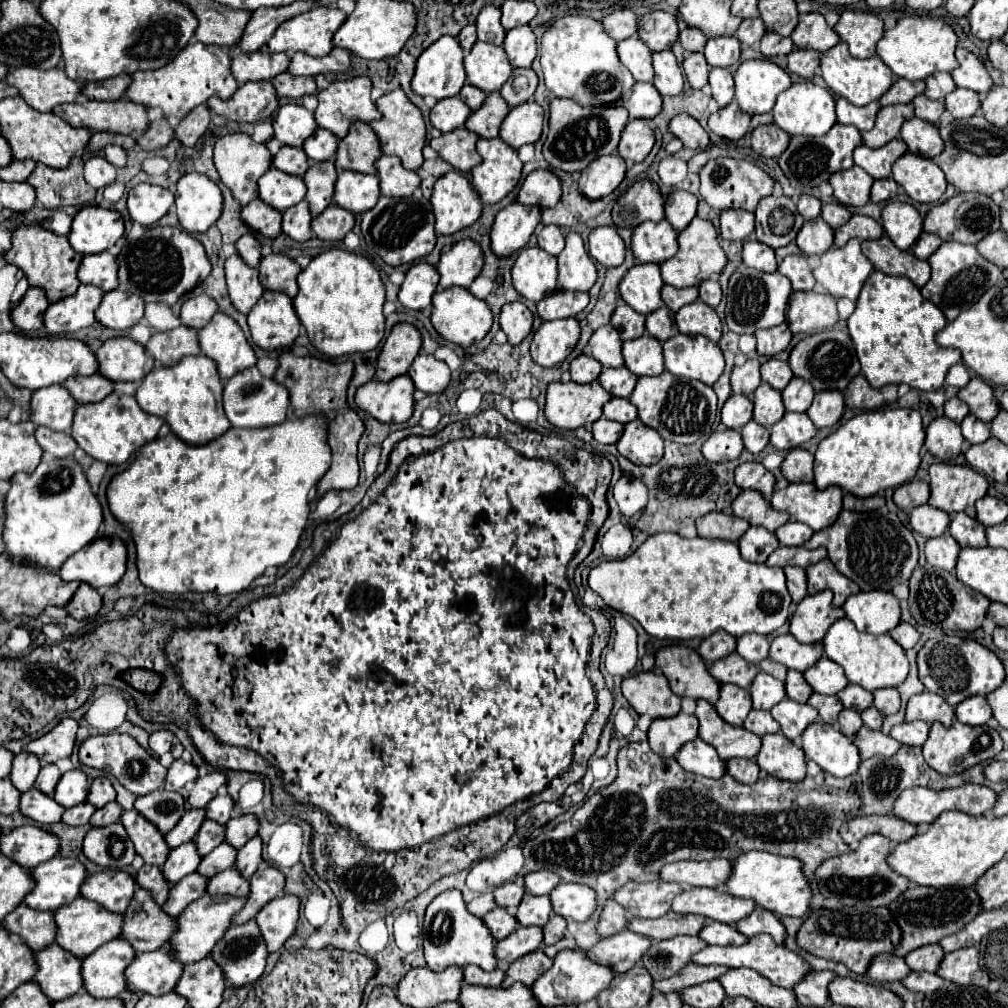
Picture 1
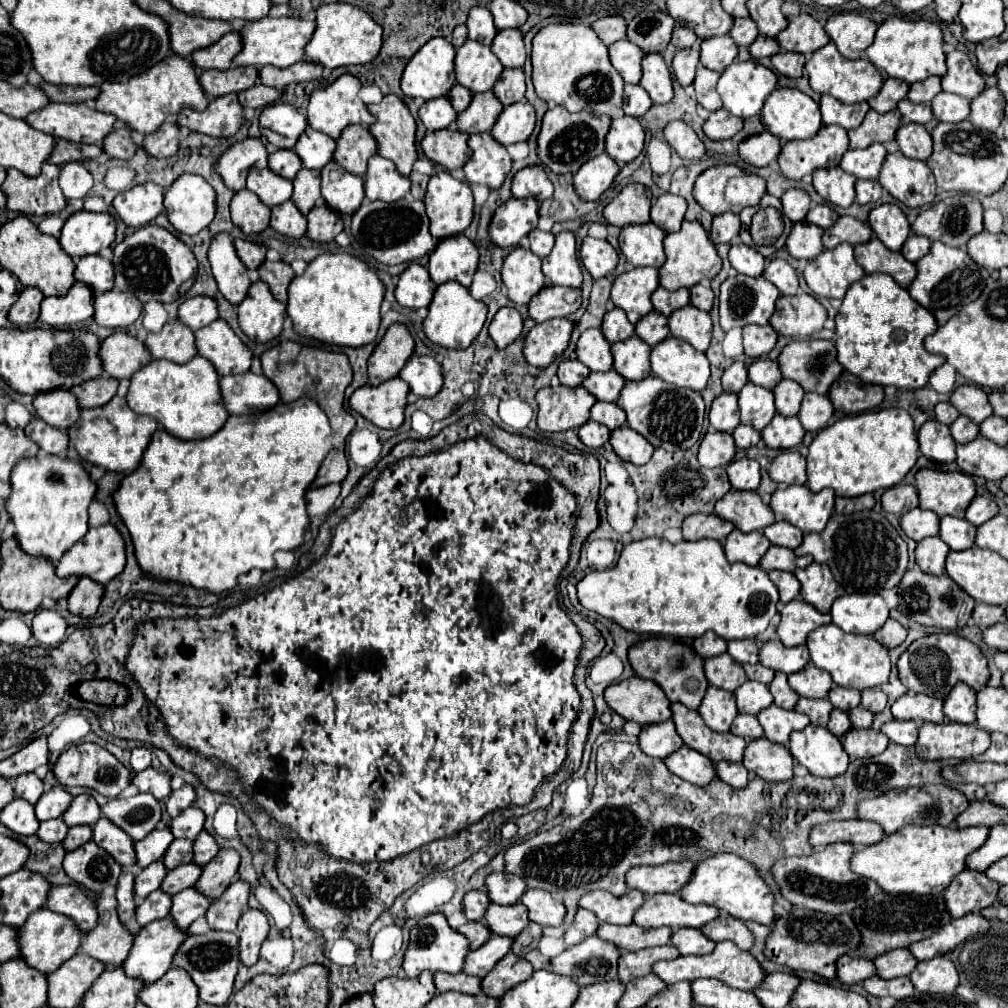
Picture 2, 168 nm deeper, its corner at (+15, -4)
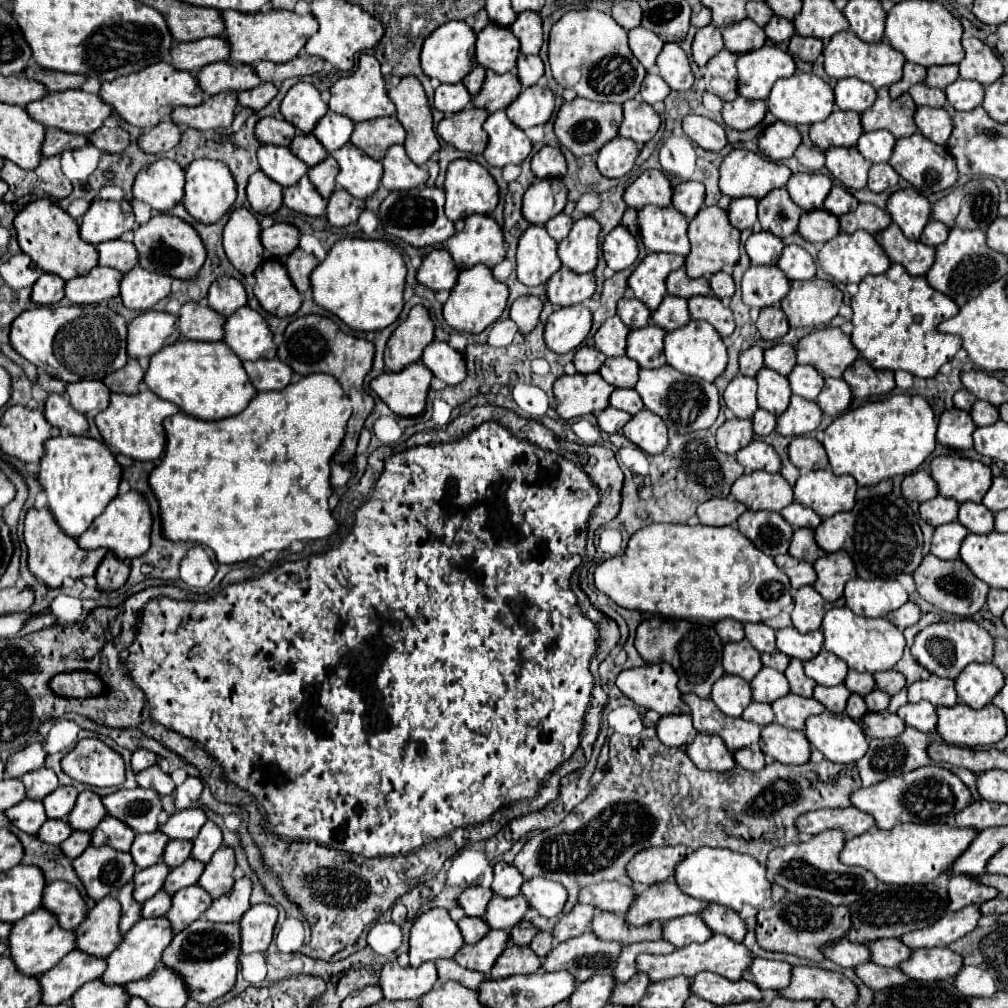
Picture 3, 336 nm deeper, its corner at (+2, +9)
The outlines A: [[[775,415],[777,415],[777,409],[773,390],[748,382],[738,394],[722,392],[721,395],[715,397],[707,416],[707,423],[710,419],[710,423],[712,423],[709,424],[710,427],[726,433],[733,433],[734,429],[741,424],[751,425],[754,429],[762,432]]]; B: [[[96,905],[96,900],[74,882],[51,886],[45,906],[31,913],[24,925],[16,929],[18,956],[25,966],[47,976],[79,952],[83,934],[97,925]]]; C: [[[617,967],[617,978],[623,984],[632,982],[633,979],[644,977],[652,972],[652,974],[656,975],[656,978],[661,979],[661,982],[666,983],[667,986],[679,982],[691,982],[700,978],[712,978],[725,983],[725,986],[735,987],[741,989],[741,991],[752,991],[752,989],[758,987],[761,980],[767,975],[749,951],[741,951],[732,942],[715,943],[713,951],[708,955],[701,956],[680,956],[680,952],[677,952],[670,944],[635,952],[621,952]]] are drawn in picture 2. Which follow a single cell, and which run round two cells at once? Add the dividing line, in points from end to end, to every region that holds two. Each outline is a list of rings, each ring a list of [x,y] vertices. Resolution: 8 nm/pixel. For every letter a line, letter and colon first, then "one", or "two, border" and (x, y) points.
A: two, border (737, 394), (739, 409), (741, 423)
B: two, border (45, 906), (56, 913), (63, 914), (83, 933)
C: two, border (679, 956), (656, 961), (651, 966), (651, 971)

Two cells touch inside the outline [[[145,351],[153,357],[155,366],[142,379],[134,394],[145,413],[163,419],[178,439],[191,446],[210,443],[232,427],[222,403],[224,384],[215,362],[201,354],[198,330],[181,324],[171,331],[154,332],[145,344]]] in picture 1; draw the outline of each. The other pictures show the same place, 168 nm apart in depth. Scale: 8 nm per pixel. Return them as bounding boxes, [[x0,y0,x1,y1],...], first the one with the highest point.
[[145,325,201,367],[134,354,232,446]]

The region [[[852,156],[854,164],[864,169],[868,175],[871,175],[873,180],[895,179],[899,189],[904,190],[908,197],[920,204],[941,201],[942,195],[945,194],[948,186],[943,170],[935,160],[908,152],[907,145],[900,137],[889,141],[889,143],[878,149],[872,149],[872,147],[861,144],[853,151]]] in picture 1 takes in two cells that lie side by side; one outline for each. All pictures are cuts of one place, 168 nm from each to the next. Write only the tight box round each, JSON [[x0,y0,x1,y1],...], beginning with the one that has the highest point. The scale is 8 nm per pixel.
[[852,137,907,180],[892,152,948,204]]

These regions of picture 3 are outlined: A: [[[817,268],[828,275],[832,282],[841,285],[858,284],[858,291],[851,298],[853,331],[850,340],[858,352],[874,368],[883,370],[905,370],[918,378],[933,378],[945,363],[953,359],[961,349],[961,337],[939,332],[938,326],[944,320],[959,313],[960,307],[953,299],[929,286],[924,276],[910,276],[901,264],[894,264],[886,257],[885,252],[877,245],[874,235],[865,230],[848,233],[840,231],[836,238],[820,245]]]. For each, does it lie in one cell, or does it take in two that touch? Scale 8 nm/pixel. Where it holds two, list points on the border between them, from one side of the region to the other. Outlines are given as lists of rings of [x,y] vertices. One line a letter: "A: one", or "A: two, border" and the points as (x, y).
A: two, border (891, 262), (884, 271), (868, 274), (858, 285)

